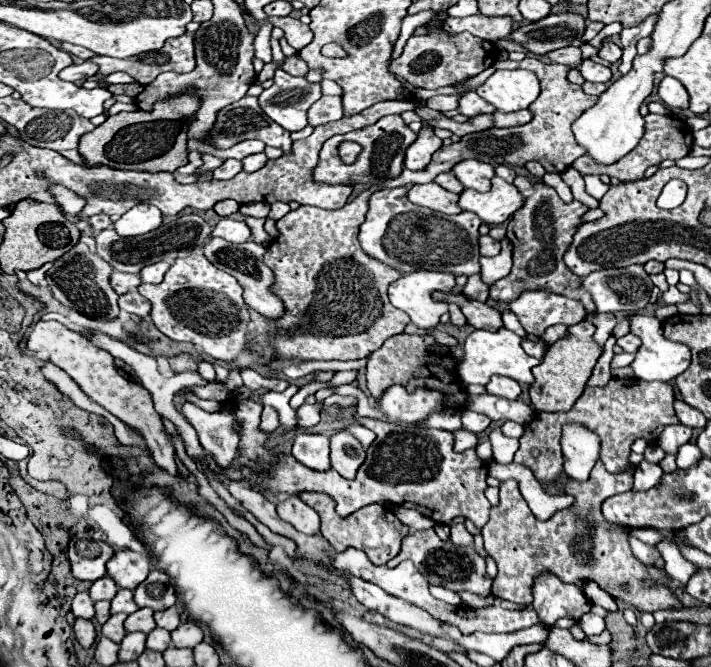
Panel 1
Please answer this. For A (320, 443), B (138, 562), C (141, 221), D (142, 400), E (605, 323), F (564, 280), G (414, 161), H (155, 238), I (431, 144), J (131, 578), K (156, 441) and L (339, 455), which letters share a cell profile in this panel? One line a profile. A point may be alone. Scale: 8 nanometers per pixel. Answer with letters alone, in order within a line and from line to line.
A
B J
C
D K
E
F
G I
H
L

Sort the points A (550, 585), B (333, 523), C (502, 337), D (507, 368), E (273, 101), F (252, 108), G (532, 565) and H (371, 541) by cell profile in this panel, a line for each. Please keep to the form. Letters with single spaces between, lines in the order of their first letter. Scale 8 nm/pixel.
A
B H
C D
E
F
G

